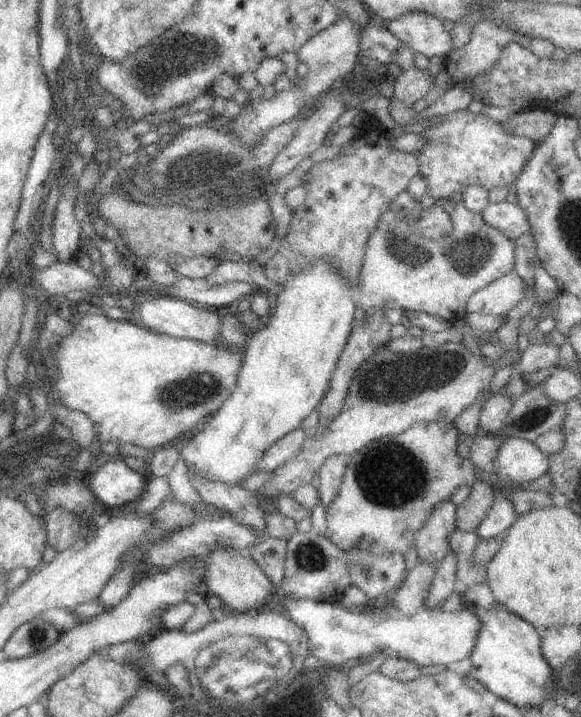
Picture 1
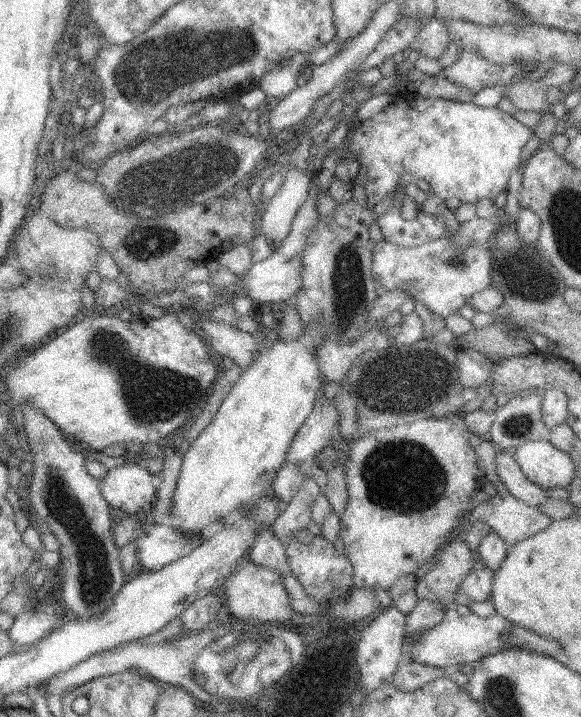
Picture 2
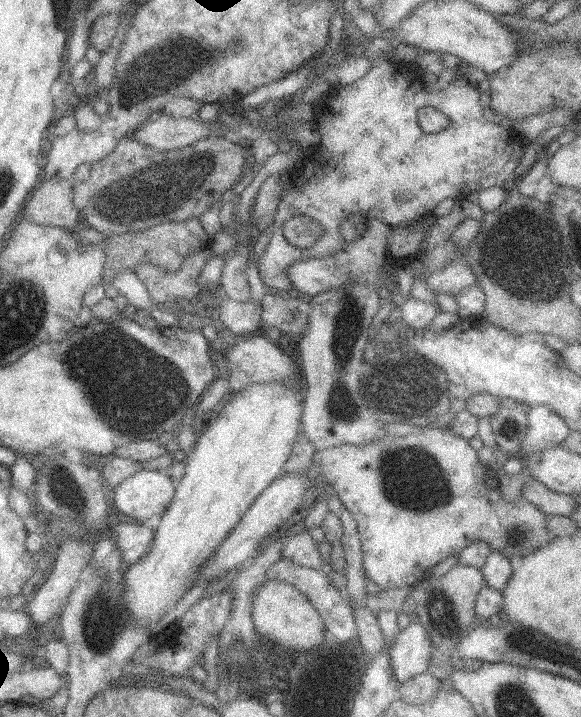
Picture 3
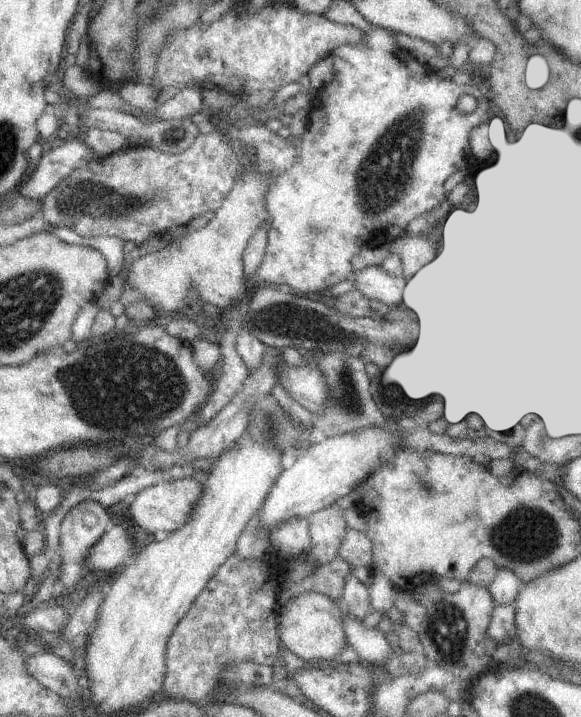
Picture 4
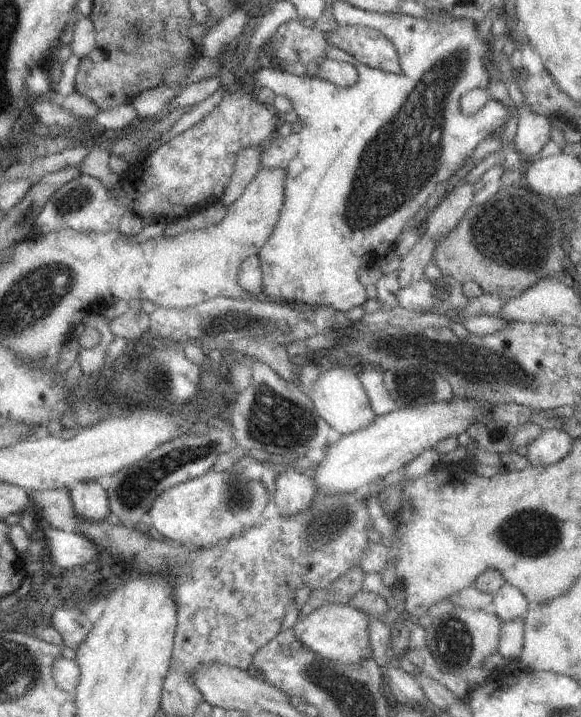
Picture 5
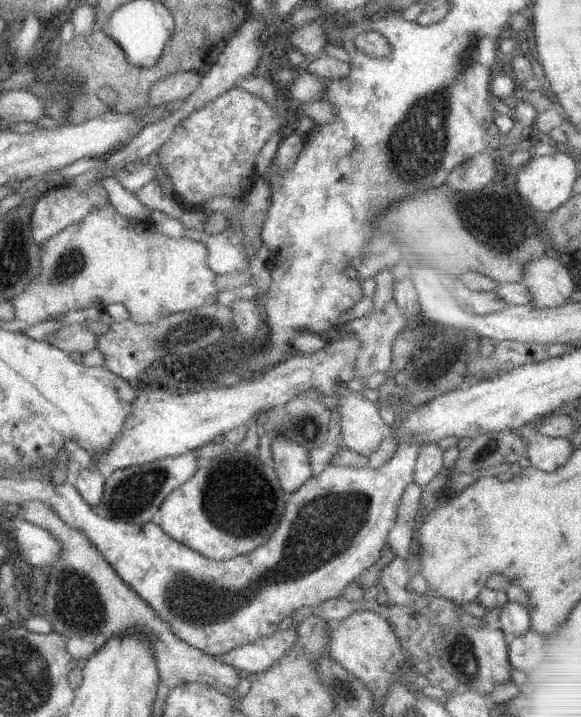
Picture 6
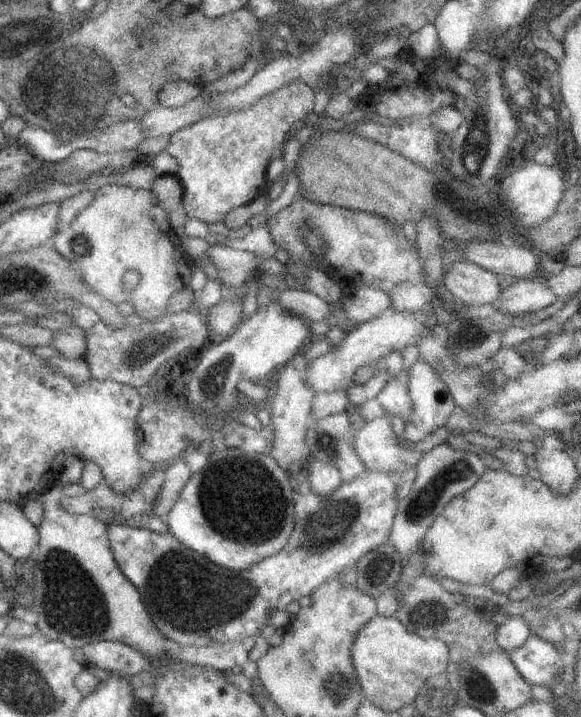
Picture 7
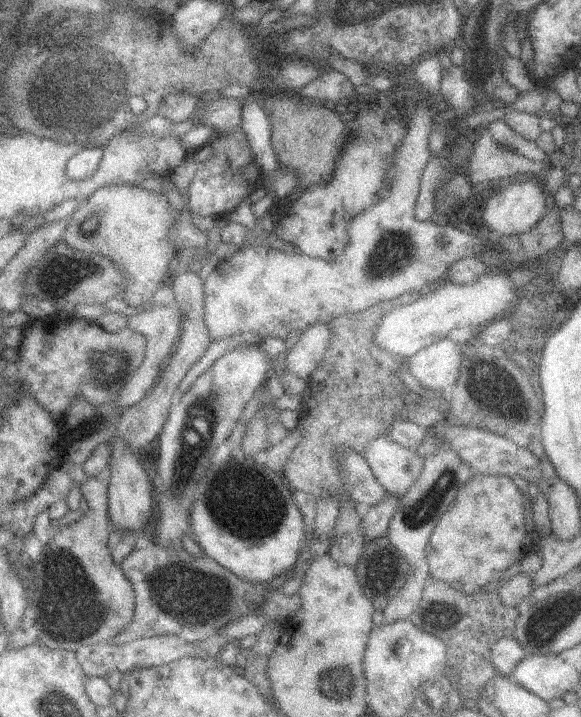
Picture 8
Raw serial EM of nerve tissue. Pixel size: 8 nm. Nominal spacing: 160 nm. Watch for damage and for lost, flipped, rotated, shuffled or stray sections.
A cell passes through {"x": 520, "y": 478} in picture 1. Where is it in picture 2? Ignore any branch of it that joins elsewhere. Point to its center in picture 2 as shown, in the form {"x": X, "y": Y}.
{"x": 540, "y": 462}

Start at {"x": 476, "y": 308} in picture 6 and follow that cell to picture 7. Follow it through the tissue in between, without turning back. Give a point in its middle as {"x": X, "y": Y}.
{"x": 527, "y": 295}

